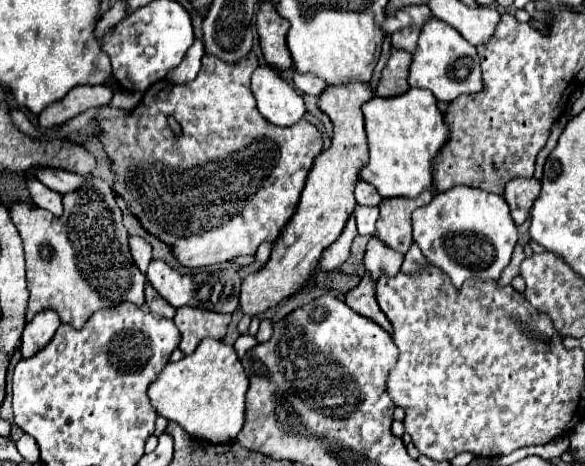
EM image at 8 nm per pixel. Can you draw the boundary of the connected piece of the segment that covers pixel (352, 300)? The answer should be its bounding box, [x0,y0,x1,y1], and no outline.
[344,273,392,335]

